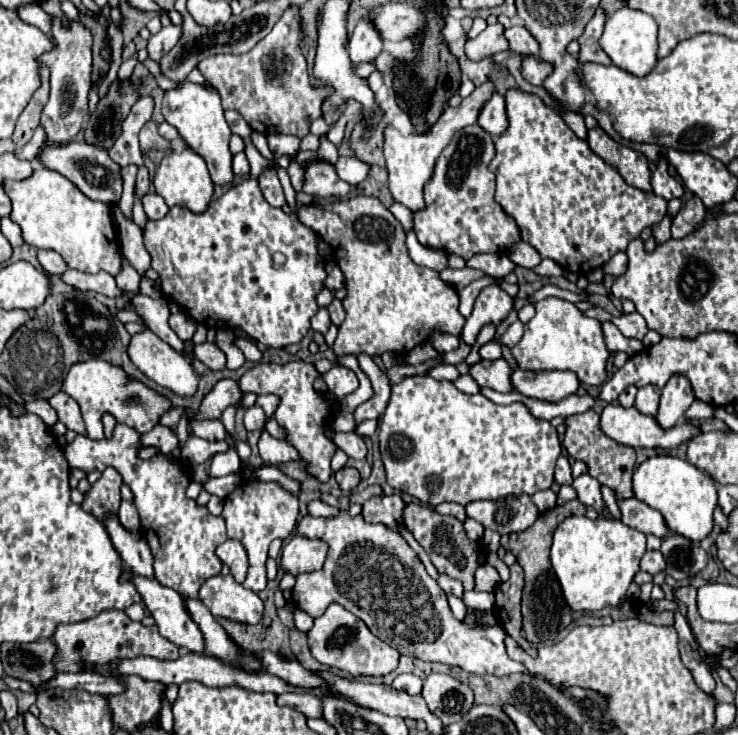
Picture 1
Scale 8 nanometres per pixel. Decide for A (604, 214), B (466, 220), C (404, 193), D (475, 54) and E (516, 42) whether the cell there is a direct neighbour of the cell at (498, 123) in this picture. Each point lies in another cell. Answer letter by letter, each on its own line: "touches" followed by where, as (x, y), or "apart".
A: touches (506, 117)
B: touches (485, 130)
C: touches (482, 105)
D: apart
E: apart

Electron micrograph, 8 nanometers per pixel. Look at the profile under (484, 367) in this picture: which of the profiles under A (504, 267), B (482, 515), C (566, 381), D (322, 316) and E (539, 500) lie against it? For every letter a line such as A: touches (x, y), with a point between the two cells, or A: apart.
A: apart
B: apart
C: touches (510, 380)
D: apart
E: apart

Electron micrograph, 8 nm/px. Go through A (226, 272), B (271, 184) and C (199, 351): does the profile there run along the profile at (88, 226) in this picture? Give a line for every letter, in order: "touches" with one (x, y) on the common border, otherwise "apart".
A: apart
B: apart
C: apart

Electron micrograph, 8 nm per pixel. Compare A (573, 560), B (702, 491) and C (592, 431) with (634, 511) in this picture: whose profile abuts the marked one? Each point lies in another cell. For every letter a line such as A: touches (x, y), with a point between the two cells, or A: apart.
A: touches (632, 527)
B: touches (655, 509)
C: touches (625, 496)

